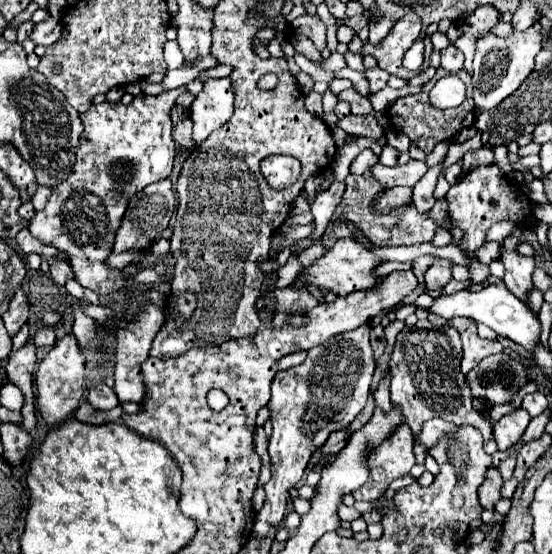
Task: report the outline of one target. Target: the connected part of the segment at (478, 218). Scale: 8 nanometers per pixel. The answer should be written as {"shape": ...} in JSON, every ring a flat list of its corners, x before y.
{"shape":[[494,163,468,171,456,185,450,187,446,199,450,203,450,211,448,211,450,217,464,231,464,239,462,239,460,249,464,249,466,253,474,253,478,247,482,247,486,231,498,221,508,219,514,225,526,227,526,215,528,215,528,225,530,225,530,221,534,223,532,205,530,205,528,195,524,193,524,189,520,189,520,187,512,185,510,181,502,179,500,169]]}

